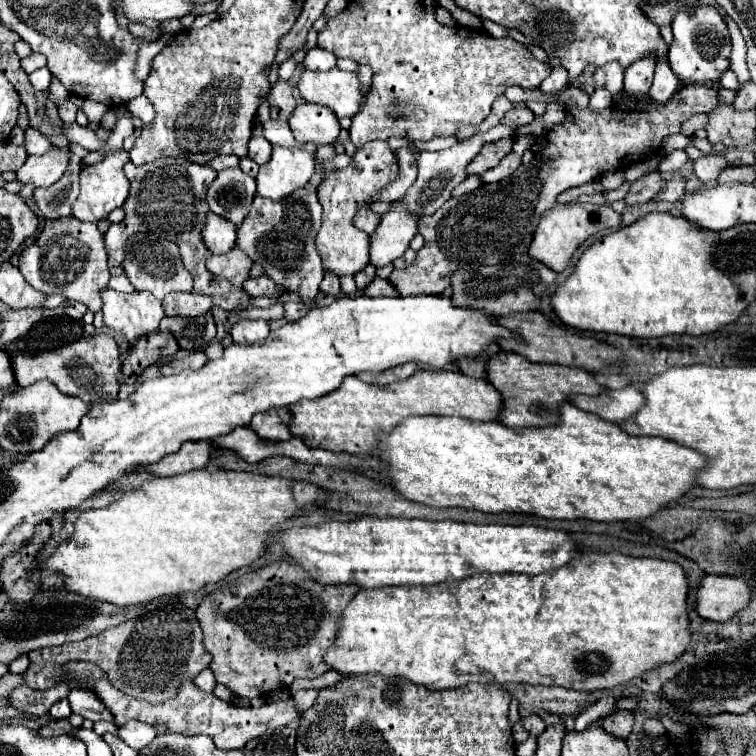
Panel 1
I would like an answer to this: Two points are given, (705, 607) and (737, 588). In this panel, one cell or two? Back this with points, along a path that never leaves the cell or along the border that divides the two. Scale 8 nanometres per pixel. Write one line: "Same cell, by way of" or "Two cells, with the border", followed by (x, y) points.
Same cell, by way of (720, 600)

